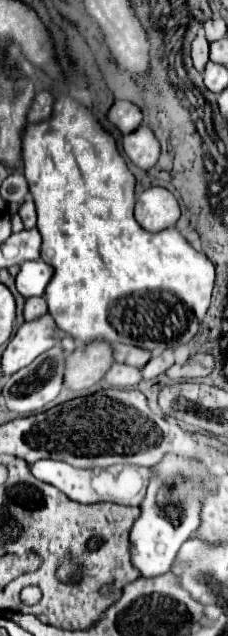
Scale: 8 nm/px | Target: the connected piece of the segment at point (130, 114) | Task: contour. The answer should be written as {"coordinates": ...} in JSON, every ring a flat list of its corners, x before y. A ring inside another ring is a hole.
{"coordinates":[[117,100,109,114,107,114,107,120,121,132,121,134,129,134,131,130,135,130,139,124,141,124,141,110,131,104,131,102,125,102,125,100]]}

